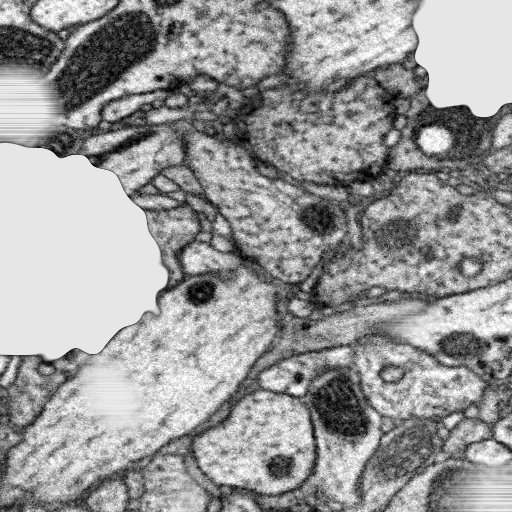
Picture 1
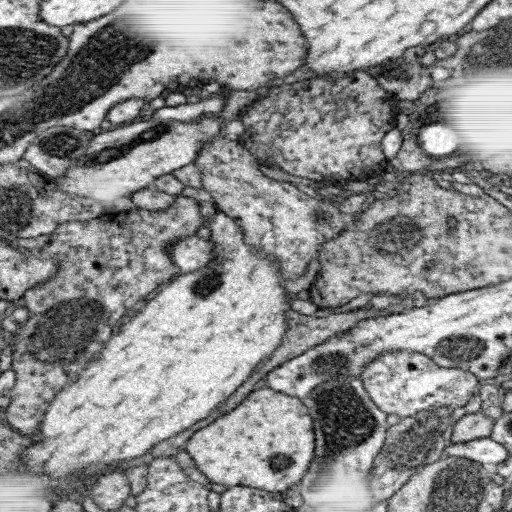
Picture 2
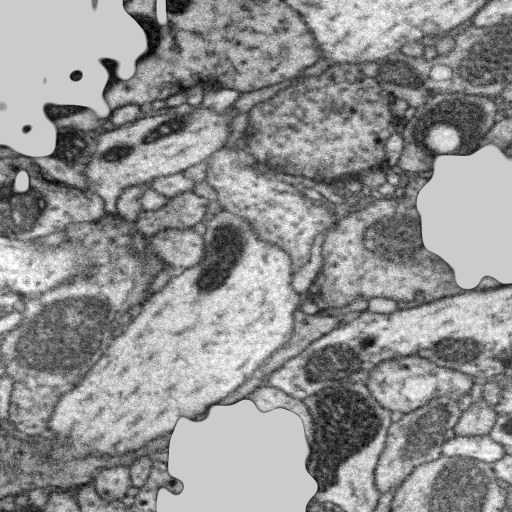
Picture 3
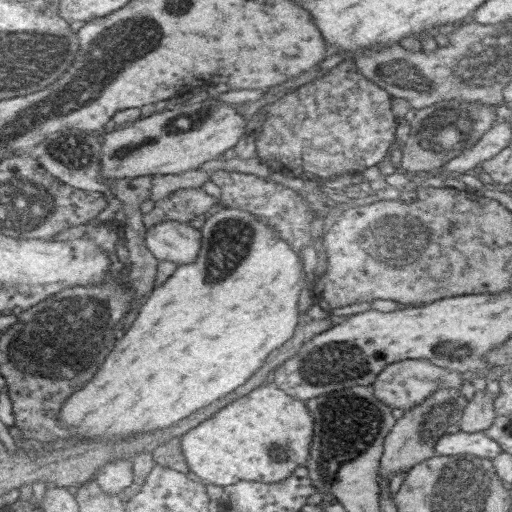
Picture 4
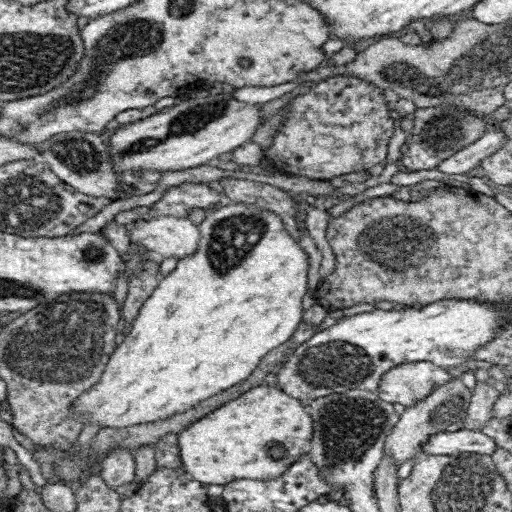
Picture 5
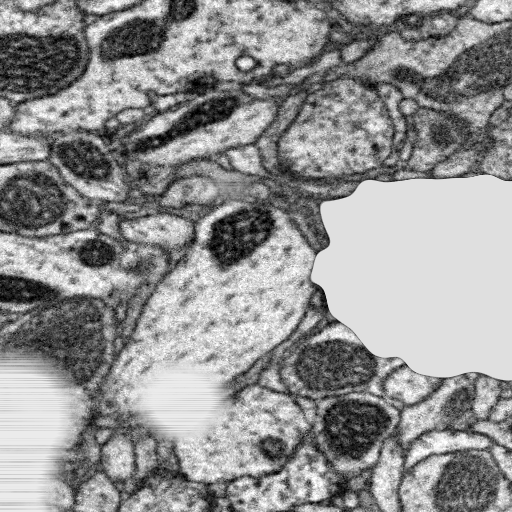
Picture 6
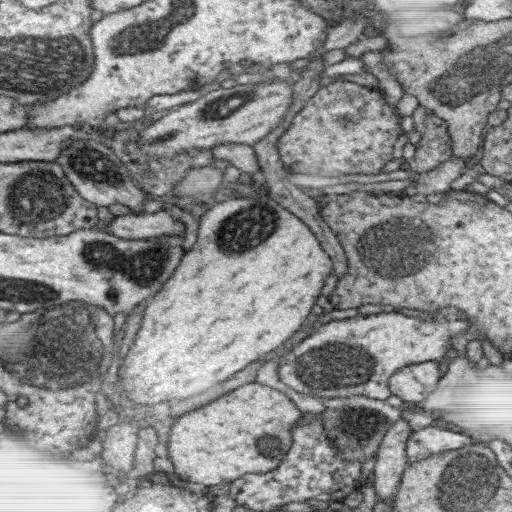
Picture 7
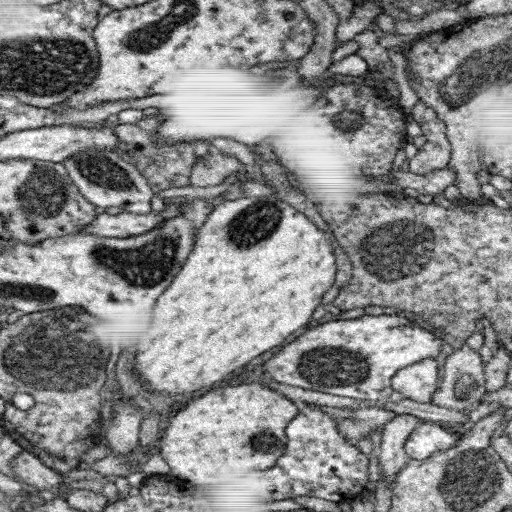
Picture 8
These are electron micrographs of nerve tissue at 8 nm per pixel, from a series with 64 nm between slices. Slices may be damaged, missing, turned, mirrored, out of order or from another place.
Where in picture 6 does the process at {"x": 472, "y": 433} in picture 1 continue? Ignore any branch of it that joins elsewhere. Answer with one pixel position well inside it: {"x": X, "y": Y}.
{"x": 488, "y": 387}

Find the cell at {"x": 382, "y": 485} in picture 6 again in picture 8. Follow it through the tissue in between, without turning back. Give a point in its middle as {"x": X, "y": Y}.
{"x": 391, "y": 457}

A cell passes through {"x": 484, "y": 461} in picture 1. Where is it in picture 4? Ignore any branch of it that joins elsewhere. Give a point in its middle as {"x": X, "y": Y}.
{"x": 479, "y": 444}

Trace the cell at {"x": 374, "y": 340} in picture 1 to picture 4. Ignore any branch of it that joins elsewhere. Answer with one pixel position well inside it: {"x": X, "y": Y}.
{"x": 404, "y": 384}

